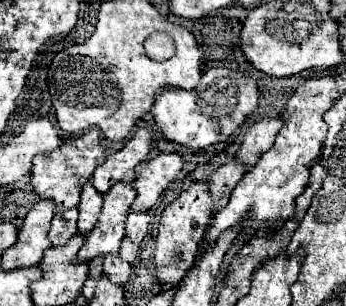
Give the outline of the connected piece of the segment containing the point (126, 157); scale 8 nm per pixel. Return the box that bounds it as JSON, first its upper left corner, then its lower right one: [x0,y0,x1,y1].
[91,129,151,195]

